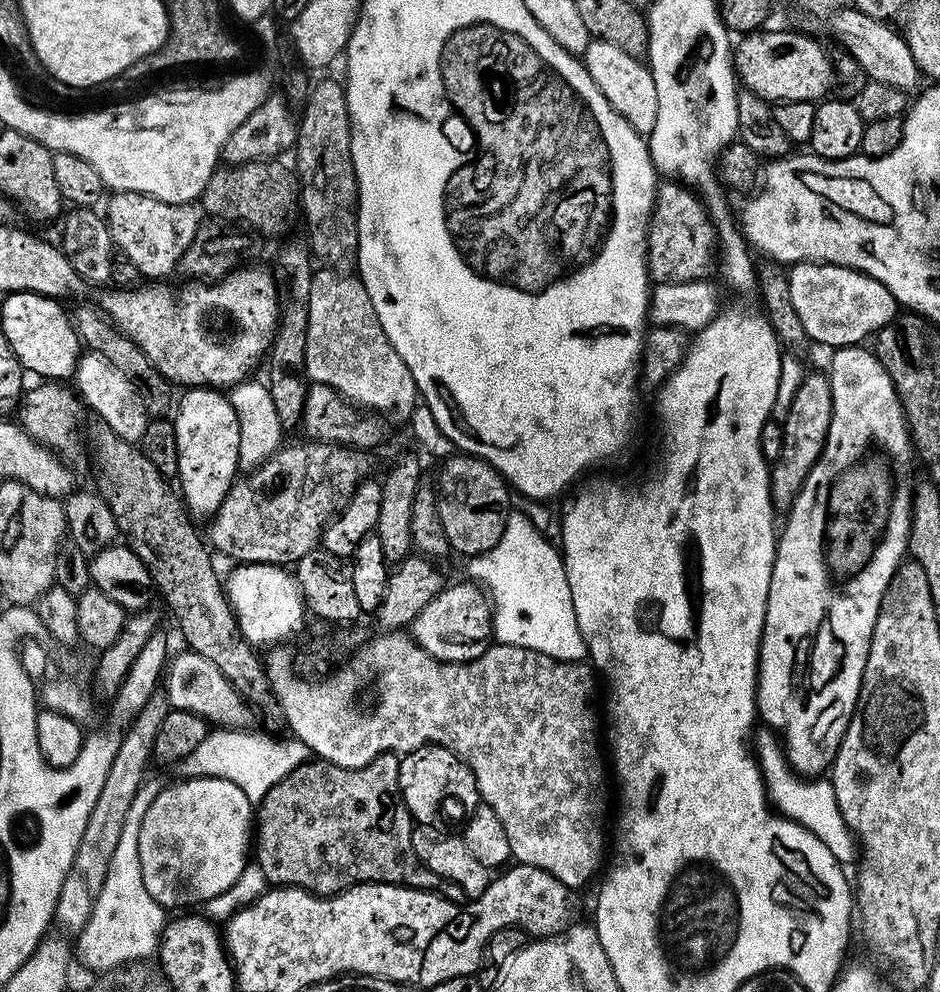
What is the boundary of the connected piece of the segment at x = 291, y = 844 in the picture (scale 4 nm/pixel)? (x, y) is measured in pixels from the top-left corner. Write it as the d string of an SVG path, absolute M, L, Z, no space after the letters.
M383 752L378 758L374 758L365 768L343 768L337 764L331 764L328 760L310 758L304 764L286 774L282 782L270 786L266 798L258 802L254 812L254 860L260 865L260 873L268 879L269 885L283 886L286 888L305 888L315 896L335 896L337 892L343 892L346 888L353 888L355 884L403 884L405 888L422 888L429 892L435 892L437 896L444 896L455 904L465 903L464 891L454 882L444 880L438 874L434 874L424 865L418 844L412 841L412 828L414 821L406 802L400 793L398 782L398 770L400 769L400 756L395 752Z

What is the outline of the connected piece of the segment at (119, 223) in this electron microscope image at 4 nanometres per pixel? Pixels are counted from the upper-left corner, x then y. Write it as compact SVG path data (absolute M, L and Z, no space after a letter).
M112 192L107 200L106 221L119 255L130 258L144 278L168 278L164 276L176 272L201 224L201 209L195 203L171 204L137 192Z

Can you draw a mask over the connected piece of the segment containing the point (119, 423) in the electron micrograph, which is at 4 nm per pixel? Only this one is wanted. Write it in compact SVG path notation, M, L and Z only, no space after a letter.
M85 351L76 363L75 380L75 391L86 405L87 411L89 408L93 412L91 415L95 419L106 422L106 426L110 426L110 430L114 430L118 438L134 445L141 443L143 435L146 434L150 413L142 398L138 398L134 382L130 382L130 378L126 378L126 374L118 370L118 366L113 366L108 359L102 358L102 354Z

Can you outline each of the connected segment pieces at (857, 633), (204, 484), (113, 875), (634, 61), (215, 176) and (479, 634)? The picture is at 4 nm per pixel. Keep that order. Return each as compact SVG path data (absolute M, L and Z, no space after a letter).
M864 346L837 348L831 353L832 372L832 417L830 430L826 434L826 442L818 462L810 470L802 490L797 494L795 502L789 509L788 525L783 525L776 545L776 564L772 567L770 578L770 594L764 619L764 633L760 639L760 667L756 677L756 710L759 719L778 735L786 749L787 761L793 771L804 778L816 778L827 773L836 758L842 738L856 713L856 704L860 700L862 674L866 670L866 658L872 641L874 622L878 618L880 603L884 591L892 581L896 569L900 567L908 550L910 538L910 522L912 521L912 460L914 464L914 445L912 435L908 433L908 420L904 417L904 408L896 397L894 386L890 382L890 374L880 364L880 360Z
M191 388L185 393L172 418L179 457L176 480L189 513L210 518L221 508L240 470L238 418L227 395L219 389Z
M148 778L134 794L130 812L126 814L126 826L122 826L122 838L118 838L114 858L110 858L106 882L102 882L102 894L98 894L98 902L94 902L94 910L86 926L75 937L75 959L81 960L92 974L108 972L111 968L128 964L132 960L143 960L159 949L162 909L158 902L154 902L154 898L150 898L146 882L142 882L142 862L138 862L138 830L142 826L146 810L150 810L150 802L158 798L161 787L161 781Z
M593 39L582 53L582 59L590 78L594 78L594 86L602 90L606 102L614 106L635 132L651 134L654 122L657 121L658 90L654 86L652 73L643 59L626 54L626 50L618 50L618 46L610 46L610 42Z
M273 158L217 167L204 187L203 211L223 222L245 220L252 230L261 228L264 232L276 232L279 228L290 227L298 220L301 187L295 171L289 165L287 168L284 162Z
M470 580L452 583L412 619L410 635L426 654L449 664L463 664L481 657L490 646L492 635L492 606L481 587Z

